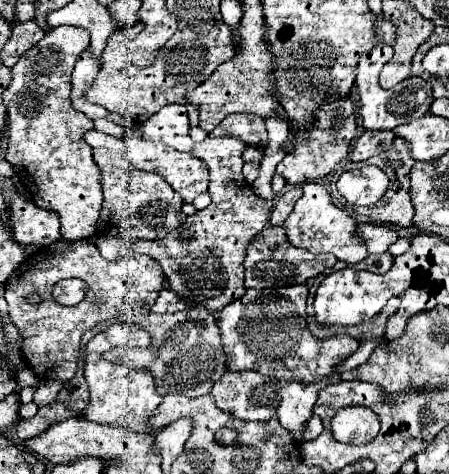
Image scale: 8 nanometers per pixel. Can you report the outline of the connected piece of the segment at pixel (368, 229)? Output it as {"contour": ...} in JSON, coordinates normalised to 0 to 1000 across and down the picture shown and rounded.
{"contour":[[[802,473],[797,477],[797,502],[811,511],[820,532],[837,532],[851,536],[864,527],[869,515],[878,515],[886,506],[886,494],[864,481],[864,477],[842,477],[842,473]]]}

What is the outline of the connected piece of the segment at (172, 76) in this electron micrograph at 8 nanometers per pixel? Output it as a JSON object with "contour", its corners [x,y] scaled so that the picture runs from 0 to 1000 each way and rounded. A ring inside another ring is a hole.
{"contour":[[[263,59],[245,72],[241,93],[223,122],[223,152],[187,198],[192,211],[232,224],[245,236],[263,236],[290,257],[321,257],[370,219],[419,219],[423,266],[441,266],[445,253],[441,253],[439,230],[414,213],[414,196],[445,181],[494,131],[410,131],[405,114],[361,114],[356,105],[343,135],[312,143],[290,135],[281,114],[263,110],[263,105],[285,105],[290,84],[294,84],[290,59]]]}

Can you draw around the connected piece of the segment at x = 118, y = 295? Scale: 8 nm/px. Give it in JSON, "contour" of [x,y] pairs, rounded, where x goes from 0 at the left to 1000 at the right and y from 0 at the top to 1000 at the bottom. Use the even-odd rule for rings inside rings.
{"contour":[[[134,506],[116,519],[98,519],[67,536],[18,586],[9,599],[13,608],[13,637],[22,646],[22,671],[53,700],[53,755],[67,776],[94,802],[156,802],[174,781],[174,751],[178,751],[178,717],[183,705],[214,684],[258,671],[267,658],[298,654],[334,654],[343,633],[352,629],[347,616],[361,612],[365,578],[356,557],[325,540],[307,536],[298,544],[267,544],[267,549],[236,549],[223,540],[223,527],[209,511],[196,506]],[[143,586],[178,586],[196,599],[192,629],[160,646],[134,646],[116,633],[116,603]],[[85,620],[94,637],[67,641],[62,624]]]}

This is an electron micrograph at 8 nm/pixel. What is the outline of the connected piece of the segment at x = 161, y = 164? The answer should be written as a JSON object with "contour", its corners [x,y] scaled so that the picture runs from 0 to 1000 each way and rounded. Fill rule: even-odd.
{"contour":[[[298,266],[281,270],[276,278],[276,300],[285,308],[285,333],[294,338],[294,346],[312,359],[325,363],[347,363],[356,367],[401,414],[410,426],[428,426],[441,409],[459,405],[463,397],[463,354],[454,350],[450,338],[428,333],[428,325],[410,325],[410,321],[392,321],[370,304],[343,304],[343,300],[321,300],[303,287]]]}

